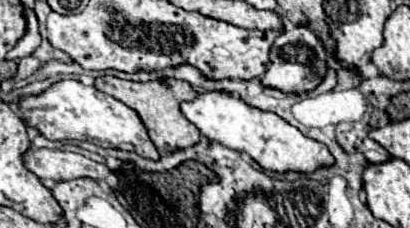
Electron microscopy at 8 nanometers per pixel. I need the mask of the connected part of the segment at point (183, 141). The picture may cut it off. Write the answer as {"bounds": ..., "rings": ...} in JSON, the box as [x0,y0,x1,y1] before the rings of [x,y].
{"bounds":[96,76,200,152],"rings":[[[102,76],[96,78],[96,88],[104,94],[110,94],[112,98],[124,102],[126,106],[130,106],[132,110],[136,110],[140,114],[140,118],[144,120],[150,140],[156,144],[158,150],[166,150],[166,152],[176,152],[176,150],[186,150],[198,144],[200,140],[200,132],[198,128],[188,122],[184,118],[184,114],[180,112],[180,104],[182,102],[190,102],[198,96],[198,92],[182,80],[152,80],[152,82],[130,82],[130,80],[120,80],[116,76]]]}

